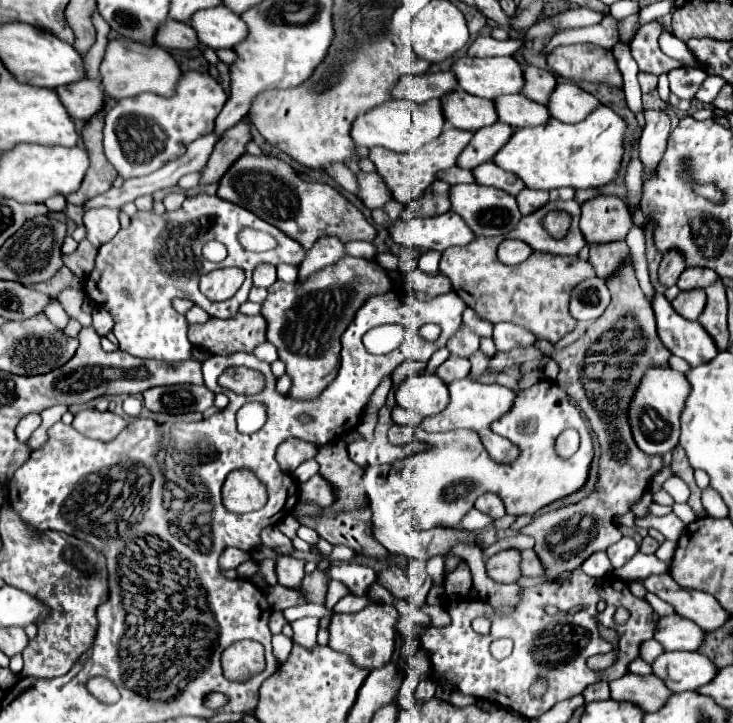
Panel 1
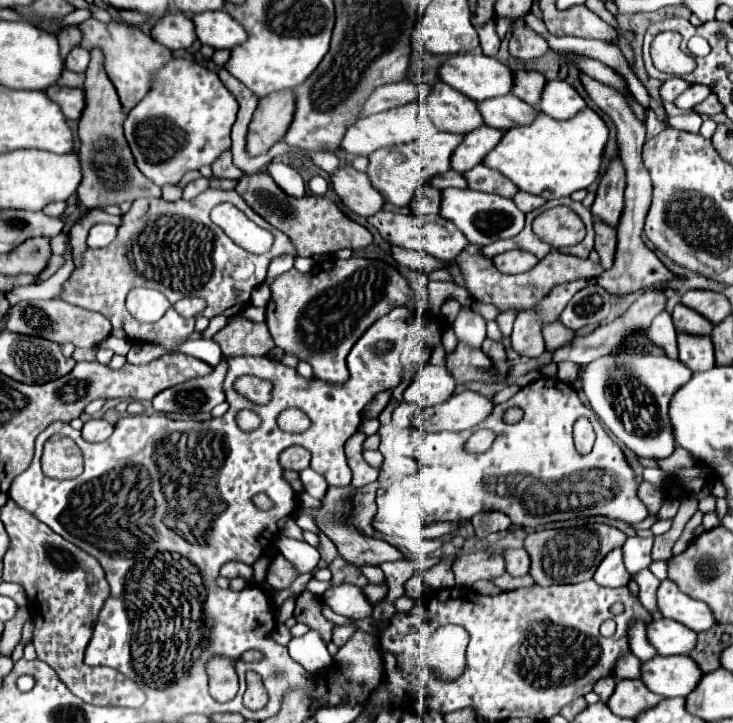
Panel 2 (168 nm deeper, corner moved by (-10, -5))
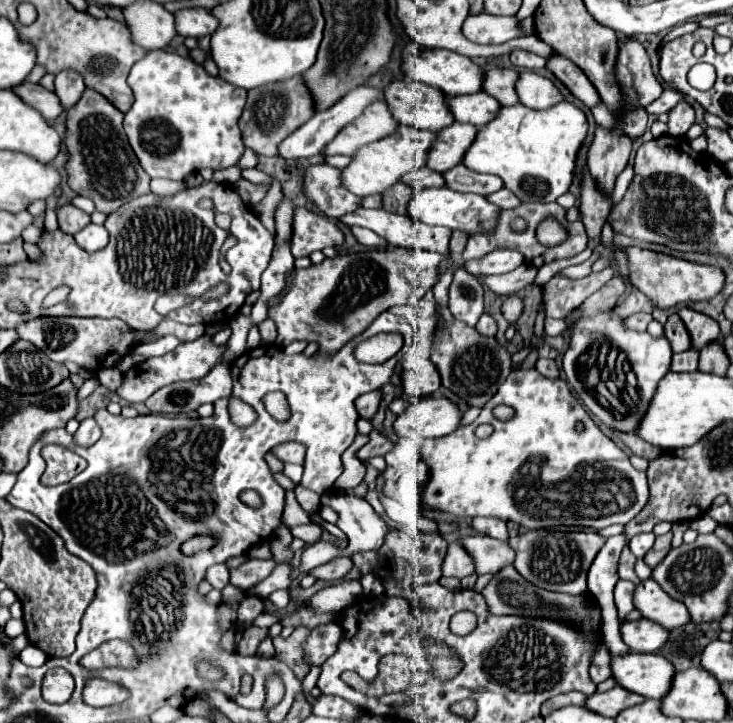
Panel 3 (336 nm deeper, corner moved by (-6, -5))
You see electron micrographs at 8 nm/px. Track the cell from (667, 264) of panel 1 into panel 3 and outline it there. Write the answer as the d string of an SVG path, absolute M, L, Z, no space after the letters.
M634 313L634 315L624 319L624 327L636 329L636 331L646 331L650 321L652 321L652 315L648 315L648 313Z

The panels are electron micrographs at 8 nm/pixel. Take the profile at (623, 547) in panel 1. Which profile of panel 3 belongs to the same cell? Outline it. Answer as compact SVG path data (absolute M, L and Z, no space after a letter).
M638 533L634 539L630 539L630 551L636 555L636 559L644 559L648 549L654 545L654 533Z

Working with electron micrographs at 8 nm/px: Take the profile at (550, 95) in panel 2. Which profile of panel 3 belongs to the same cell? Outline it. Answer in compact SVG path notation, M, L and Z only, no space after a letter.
M534 71L520 73L520 79L516 83L516 93L520 97L520 103L524 103L530 109L546 109L564 101L560 89L550 79Z

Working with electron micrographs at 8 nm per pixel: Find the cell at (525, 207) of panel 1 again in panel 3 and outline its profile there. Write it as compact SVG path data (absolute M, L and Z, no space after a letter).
M500 189L494 195L490 195L488 201L492 201L494 205L498 205L500 209L514 209L514 207L518 207L518 203L522 203L514 193L510 193L506 189Z

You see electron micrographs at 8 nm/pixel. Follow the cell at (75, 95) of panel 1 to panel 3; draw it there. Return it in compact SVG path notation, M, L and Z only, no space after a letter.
M22 83L22 85L14 87L14 91L18 95L22 95L22 99L26 99L28 105L32 105L36 111L46 115L48 121L56 121L60 117L60 113L64 113L64 107L62 107L58 95L54 91L44 89L42 85Z

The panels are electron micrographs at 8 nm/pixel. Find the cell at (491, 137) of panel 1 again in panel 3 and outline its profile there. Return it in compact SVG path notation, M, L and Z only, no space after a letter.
M452 123L450 127L438 131L438 139L434 143L434 151L428 153L428 167L432 171L444 173L462 163L464 153L468 151L470 143L478 129L466 123Z

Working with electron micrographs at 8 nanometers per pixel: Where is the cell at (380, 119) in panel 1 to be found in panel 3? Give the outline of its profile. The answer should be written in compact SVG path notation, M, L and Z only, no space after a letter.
M376 101L366 111L348 123L324 149L324 155L354 155L360 147L374 143L390 133L398 131L392 111L386 101Z

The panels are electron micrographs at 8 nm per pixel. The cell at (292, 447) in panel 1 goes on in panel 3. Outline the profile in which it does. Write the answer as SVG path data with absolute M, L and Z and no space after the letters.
M282 443L270 451L274 457L278 457L282 463L304 463L306 447L302 443Z

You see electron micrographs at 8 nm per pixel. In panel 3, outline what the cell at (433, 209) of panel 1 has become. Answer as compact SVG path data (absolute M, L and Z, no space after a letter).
M396 183L394 187L390 187L384 193L384 209L390 213L400 213L400 215L408 215L406 205L410 203L410 199L416 195L416 191L412 187L406 187L406 183Z

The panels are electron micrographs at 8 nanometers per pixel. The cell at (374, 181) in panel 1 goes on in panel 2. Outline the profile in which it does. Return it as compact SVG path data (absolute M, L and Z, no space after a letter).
M340 167L330 175L330 181L340 201L356 215L370 217L384 205L384 199L378 195L378 191L370 187L366 173L360 173L354 167Z

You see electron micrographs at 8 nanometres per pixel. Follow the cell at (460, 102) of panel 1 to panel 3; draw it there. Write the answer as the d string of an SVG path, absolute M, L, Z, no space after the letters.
M414 79L392 81L384 89L384 97L398 123L438 133L454 121L448 99L442 91Z

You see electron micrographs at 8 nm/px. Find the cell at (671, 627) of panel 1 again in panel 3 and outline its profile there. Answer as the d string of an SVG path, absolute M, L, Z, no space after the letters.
M648 619L626 621L620 627L620 633L634 653L656 653L662 645L666 645L666 639L670 639L670 631L666 627Z

